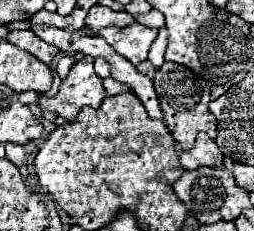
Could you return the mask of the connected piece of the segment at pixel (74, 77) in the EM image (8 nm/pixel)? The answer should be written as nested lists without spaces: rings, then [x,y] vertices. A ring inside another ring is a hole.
[[[85,56],[71,68],[69,76],[61,82],[57,96],[41,96],[39,106],[73,122],[83,106],[99,108],[105,96],[107,94],[103,88],[103,80],[93,70],[93,58]]]

